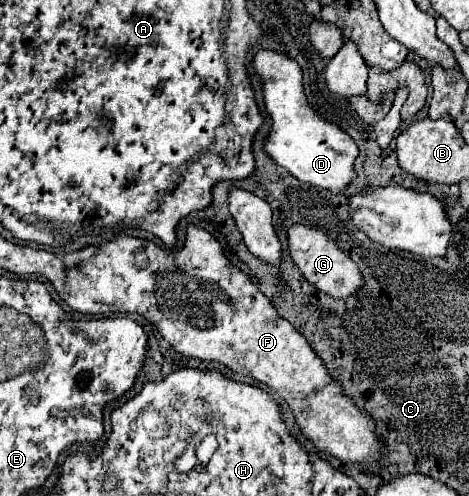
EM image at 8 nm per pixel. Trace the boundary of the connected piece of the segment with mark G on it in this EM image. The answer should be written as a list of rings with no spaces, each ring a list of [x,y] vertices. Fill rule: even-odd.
[[[294,225],[288,229],[288,243],[290,243],[290,255],[292,255],[294,263],[298,265],[298,269],[302,271],[302,275],[312,285],[316,285],[316,289],[320,289],[322,293],[340,299],[340,297],[354,295],[362,289],[364,277],[358,271],[356,263],[350,261],[350,257],[342,249],[338,249],[336,243],[322,231],[304,227],[304,225]]]

